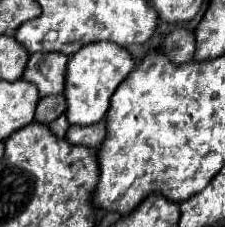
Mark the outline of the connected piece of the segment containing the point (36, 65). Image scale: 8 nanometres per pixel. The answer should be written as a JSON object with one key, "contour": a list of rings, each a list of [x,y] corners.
{"contour":[[[36,52],[28,60],[24,80],[38,86],[42,96],[64,92],[68,56],[62,52]]]}

